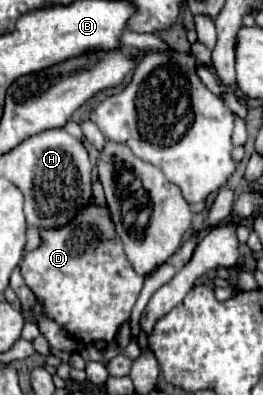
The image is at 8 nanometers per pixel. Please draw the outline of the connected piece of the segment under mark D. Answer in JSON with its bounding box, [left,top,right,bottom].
[19,201,147,347]

